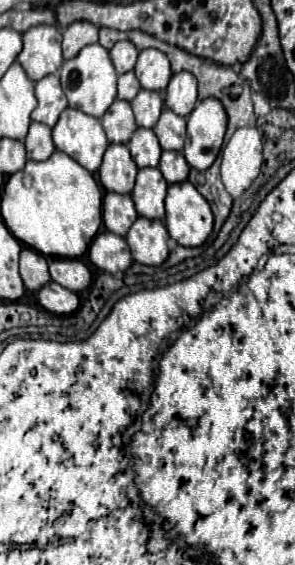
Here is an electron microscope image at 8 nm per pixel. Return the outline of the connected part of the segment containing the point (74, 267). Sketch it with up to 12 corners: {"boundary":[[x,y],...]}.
{"boundary":[[81,260],[49,262],[51,280],[73,292],[91,284]]}

